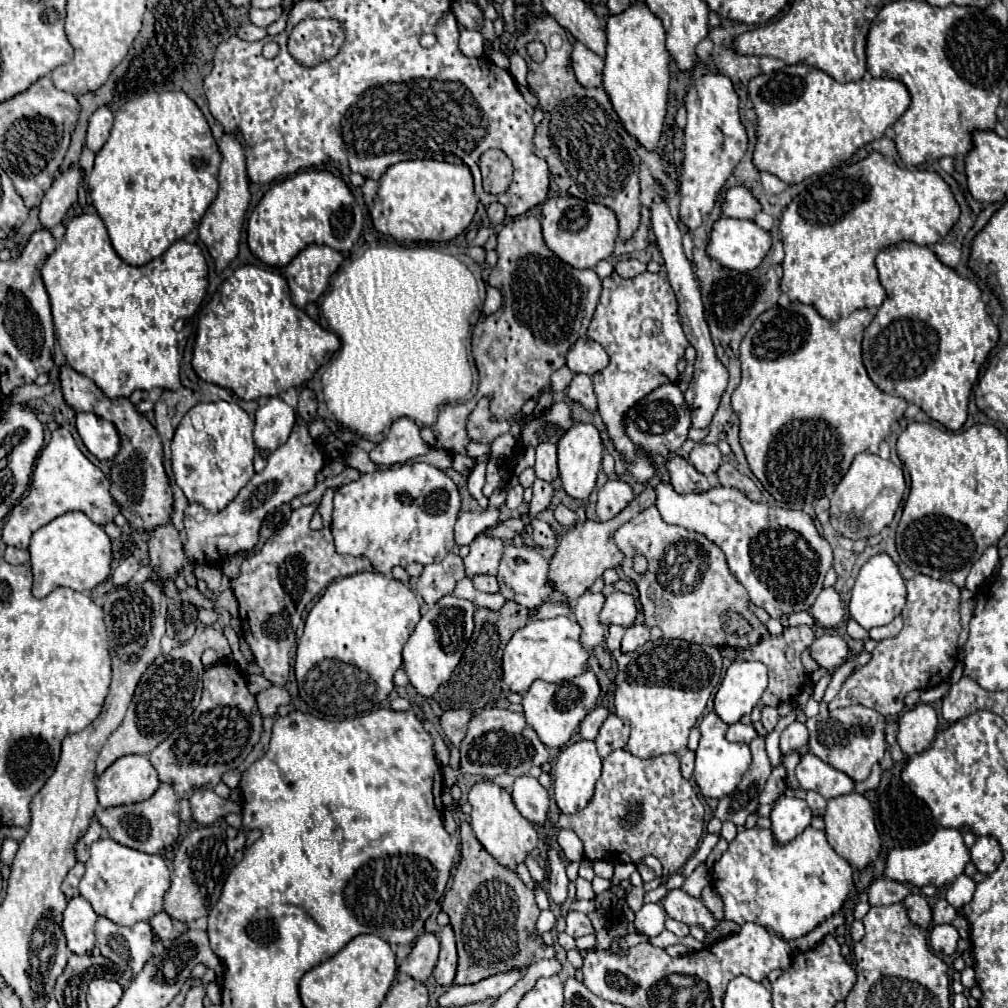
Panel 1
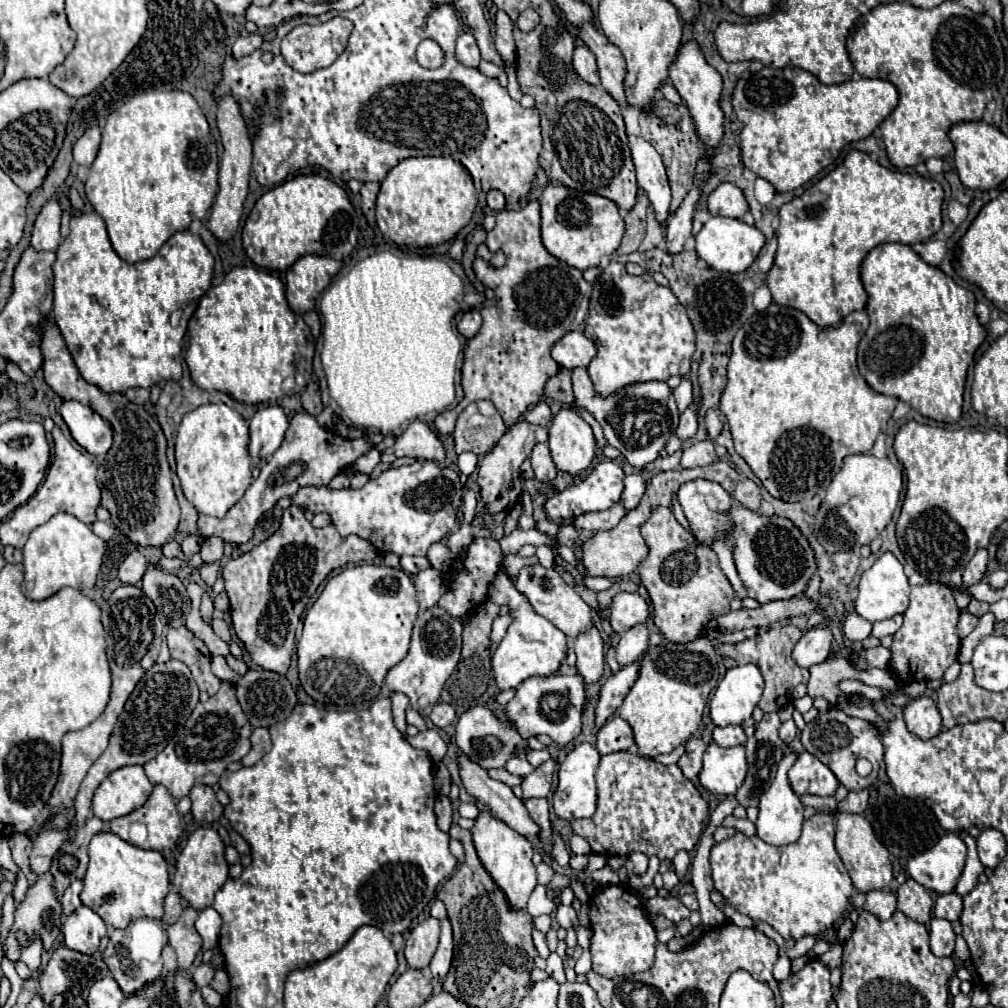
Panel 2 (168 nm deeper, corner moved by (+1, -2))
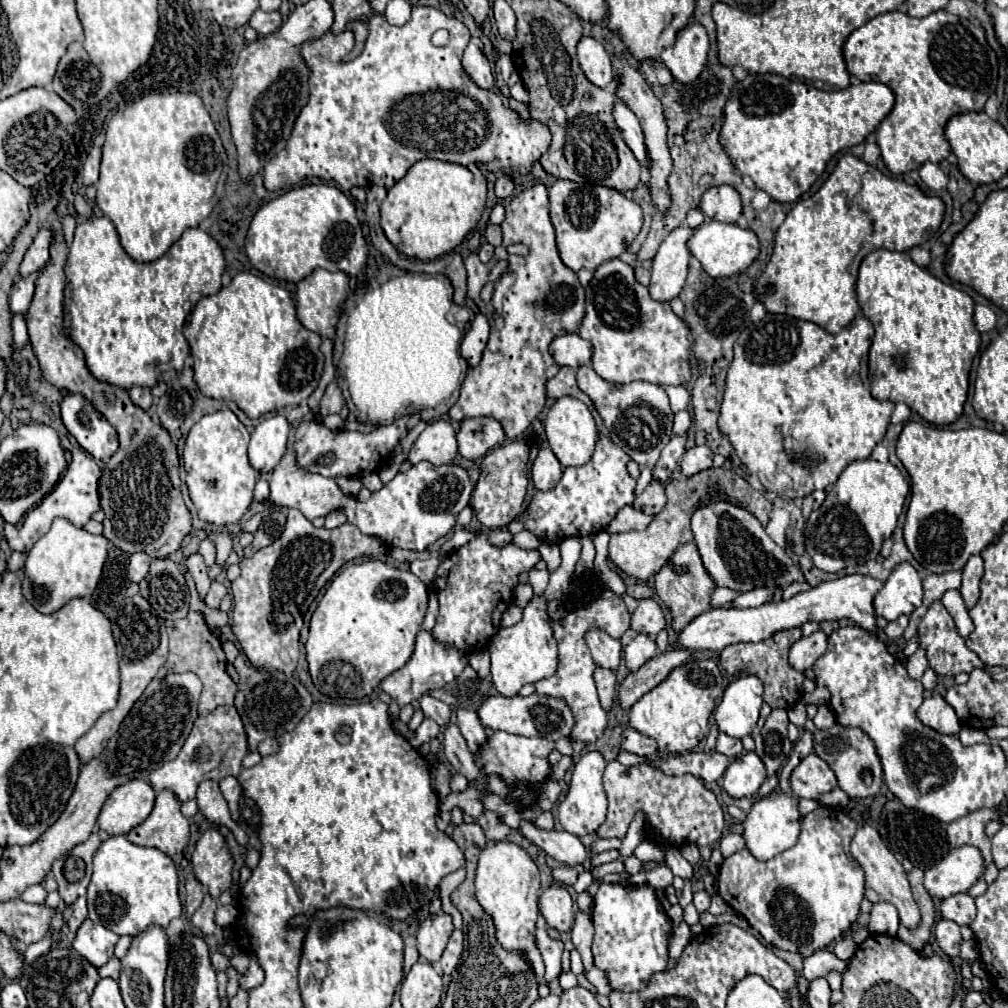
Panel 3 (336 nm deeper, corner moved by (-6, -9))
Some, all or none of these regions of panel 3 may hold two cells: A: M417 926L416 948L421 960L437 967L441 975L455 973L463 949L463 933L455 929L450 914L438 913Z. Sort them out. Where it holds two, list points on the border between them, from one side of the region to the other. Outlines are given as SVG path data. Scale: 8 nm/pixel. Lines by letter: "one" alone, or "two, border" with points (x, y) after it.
A: two, border (455, 929), (449, 935), (436, 965)

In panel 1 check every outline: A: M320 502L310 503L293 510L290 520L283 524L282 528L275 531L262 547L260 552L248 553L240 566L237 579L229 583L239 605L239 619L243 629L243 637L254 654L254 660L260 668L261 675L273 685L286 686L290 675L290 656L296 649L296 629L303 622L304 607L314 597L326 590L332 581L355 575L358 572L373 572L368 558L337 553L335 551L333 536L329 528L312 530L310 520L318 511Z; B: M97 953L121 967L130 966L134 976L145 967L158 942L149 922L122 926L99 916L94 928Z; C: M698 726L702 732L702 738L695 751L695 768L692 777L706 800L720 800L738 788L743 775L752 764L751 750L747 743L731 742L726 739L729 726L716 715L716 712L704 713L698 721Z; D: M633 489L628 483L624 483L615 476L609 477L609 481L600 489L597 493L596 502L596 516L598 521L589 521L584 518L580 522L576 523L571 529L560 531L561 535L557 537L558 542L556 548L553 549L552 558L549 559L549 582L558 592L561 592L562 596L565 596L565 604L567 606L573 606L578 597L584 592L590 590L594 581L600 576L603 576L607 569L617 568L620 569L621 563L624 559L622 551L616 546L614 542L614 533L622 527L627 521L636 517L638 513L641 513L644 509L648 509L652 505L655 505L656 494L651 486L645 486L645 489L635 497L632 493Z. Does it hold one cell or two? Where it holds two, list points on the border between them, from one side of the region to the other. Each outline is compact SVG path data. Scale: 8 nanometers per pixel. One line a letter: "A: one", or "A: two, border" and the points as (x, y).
A: one
B: one
C: one
D: two, border (635, 498), (611, 518), (602, 521), (598, 520)

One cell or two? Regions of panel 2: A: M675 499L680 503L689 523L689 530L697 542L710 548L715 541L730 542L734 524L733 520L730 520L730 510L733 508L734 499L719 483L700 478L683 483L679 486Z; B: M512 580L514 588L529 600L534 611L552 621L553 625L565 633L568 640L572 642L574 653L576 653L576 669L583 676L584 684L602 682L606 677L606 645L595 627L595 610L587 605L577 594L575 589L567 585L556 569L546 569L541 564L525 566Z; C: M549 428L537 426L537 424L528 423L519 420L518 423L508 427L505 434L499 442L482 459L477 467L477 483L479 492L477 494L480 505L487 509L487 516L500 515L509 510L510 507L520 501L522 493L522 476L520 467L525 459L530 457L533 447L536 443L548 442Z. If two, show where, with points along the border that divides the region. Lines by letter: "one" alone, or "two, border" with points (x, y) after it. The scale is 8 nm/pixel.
A: one
B: two, border (594, 626), (580, 633), (572, 642)
C: one

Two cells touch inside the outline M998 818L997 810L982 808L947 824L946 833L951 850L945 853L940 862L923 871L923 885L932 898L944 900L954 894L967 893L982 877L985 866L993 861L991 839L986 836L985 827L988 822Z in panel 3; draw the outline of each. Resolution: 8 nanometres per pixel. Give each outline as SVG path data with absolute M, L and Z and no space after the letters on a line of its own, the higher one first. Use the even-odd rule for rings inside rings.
M982 808L947 824L948 842L951 849L960 846L974 846L982 853L984 865L988 866L993 861L991 854L991 839L985 834L985 827L988 822L999 818L997 810Z
M964 845L953 848L940 862L923 871L923 885L932 898L944 900L954 894L967 893L984 872L980 850Z

